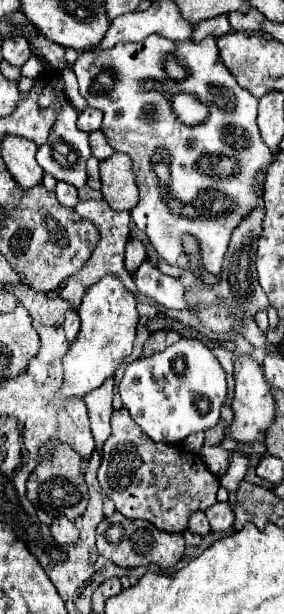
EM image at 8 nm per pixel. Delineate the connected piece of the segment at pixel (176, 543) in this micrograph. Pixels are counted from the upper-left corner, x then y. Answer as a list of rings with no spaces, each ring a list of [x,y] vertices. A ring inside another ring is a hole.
[[[114,512],[110,518],[104,518],[96,528],[96,548],[100,556],[106,560],[122,566],[122,568],[134,568],[134,566],[146,566],[146,564],[158,564],[162,568],[172,568],[184,554],[184,540],[180,534],[168,534],[158,530],[152,522],[146,520],[128,520],[120,512]],[[114,528],[120,532],[118,544],[110,542],[106,538],[106,532]]]

